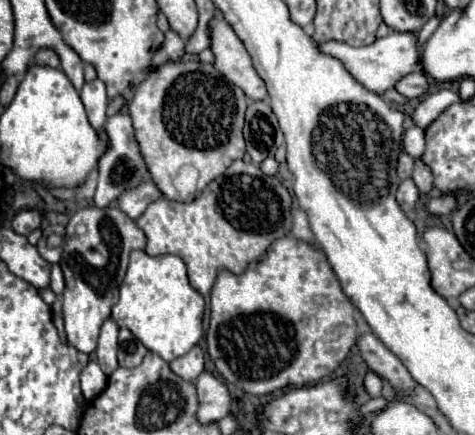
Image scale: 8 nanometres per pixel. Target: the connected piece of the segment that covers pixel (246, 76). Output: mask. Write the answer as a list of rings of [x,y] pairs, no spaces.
[[[216,17],[210,21],[210,33],[212,33],[212,51],[214,51],[214,67],[234,85],[238,85],[248,99],[268,99],[268,91],[264,87],[264,81],[260,79],[260,75],[256,75],[256,69],[254,69],[254,63],[252,63],[252,57],[248,55],[244,43],[238,39],[238,35],[234,33],[234,29],[222,19],[222,17]]]

